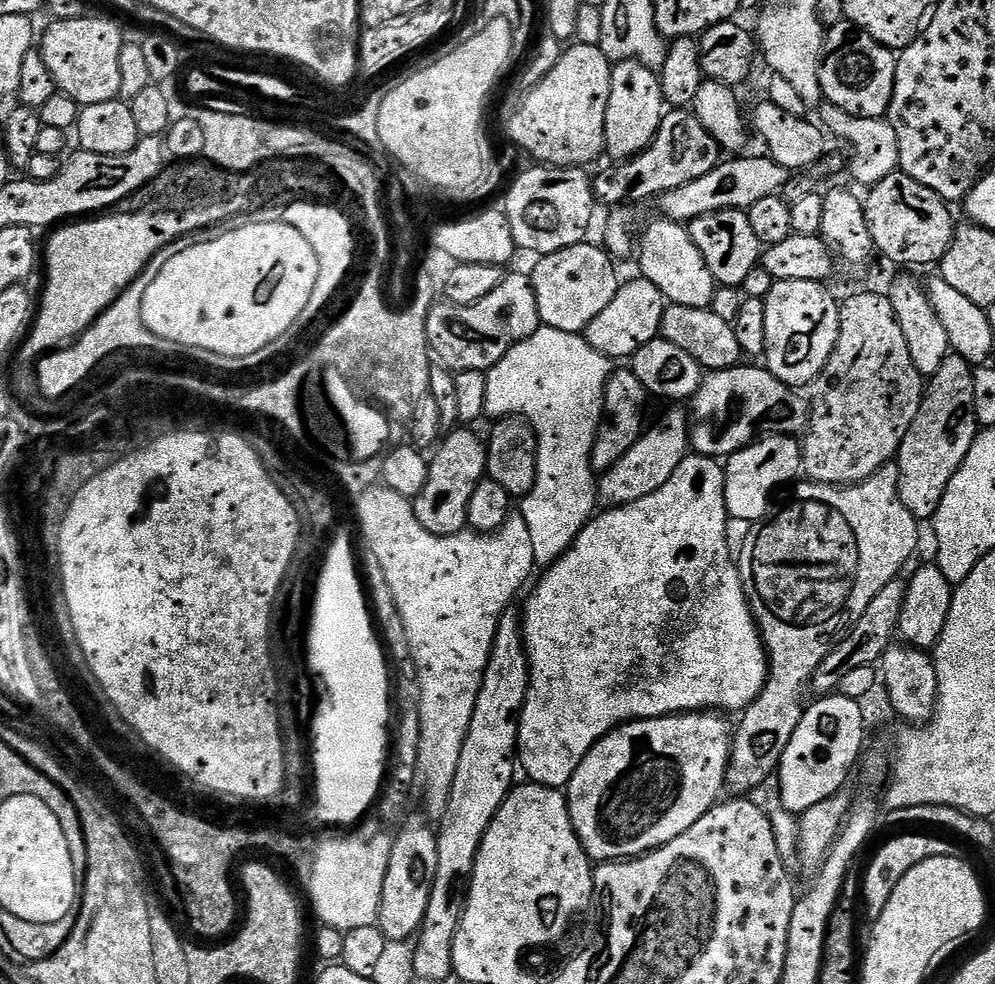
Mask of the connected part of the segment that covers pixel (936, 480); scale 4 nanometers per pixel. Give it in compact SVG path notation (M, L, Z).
M949 354L938 366L938 370L927 381L924 399L920 402L920 409L900 443L898 453L898 467L900 470L900 500L914 514L917 521L928 522L935 516L938 506L942 502L942 494L954 478L954 474L962 466L970 446L976 441L978 425L976 423L976 395L974 394L974 368L968 361L955 354Z

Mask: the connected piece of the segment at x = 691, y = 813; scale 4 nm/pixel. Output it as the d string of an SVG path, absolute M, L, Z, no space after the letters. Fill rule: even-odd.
M712 710L636 718L612 729L582 758L566 789L568 813L585 854L593 862L630 860L678 838L716 807L726 786L733 725Z

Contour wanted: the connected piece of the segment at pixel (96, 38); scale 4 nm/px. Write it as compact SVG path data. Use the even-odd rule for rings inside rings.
M81 14L69 20L53 19L44 32L42 51L50 66L57 89L74 98L77 104L97 104L115 100L122 86L122 42L125 29L104 16Z

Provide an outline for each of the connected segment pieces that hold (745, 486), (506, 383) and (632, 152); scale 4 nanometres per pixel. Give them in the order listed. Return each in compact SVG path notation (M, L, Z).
M769 434L735 452L733 456L727 457L724 497L729 517L733 521L759 522L765 519L772 491L787 480L797 479L796 472L798 476L802 468L802 448L797 441L795 444L792 440L795 439L788 434Z
M543 326L514 345L493 368L487 369L485 413L492 418L515 414L527 420L536 431L536 485L519 501L518 512L524 517L526 530L530 530L537 565L547 566L563 556L597 511L598 480L595 475L592 477L592 448L602 423L604 388L613 371L613 361L591 348L583 335Z
M620 58L612 64L610 74L610 102L606 102L606 130L604 131L604 152L613 156L613 161L623 162L637 156L658 134L662 118L666 111L660 77L653 69L645 66L640 60Z

